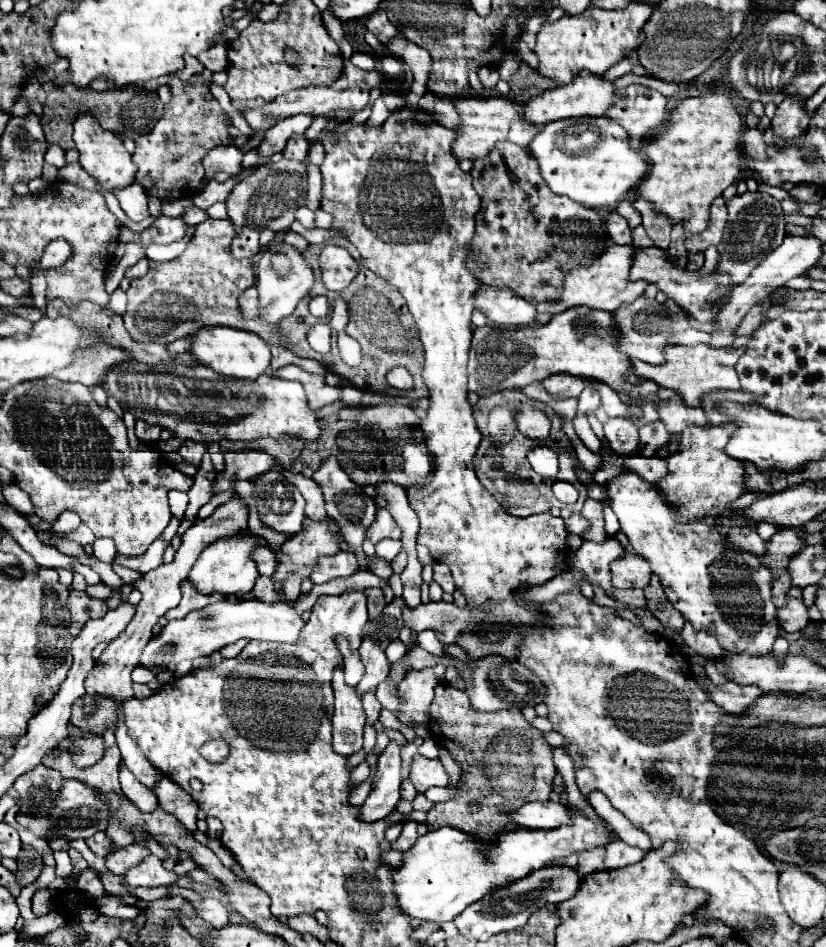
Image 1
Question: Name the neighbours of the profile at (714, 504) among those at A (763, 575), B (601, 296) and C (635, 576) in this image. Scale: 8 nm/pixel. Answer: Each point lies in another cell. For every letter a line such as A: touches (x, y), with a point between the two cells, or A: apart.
A: touches (675, 508)
B: apart
C: apart

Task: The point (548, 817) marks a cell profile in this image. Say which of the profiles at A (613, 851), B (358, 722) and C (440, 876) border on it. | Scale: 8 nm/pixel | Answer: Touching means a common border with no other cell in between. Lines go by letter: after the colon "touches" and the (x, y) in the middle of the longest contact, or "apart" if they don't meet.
A: apart
B: apart
C: touches (551, 829)

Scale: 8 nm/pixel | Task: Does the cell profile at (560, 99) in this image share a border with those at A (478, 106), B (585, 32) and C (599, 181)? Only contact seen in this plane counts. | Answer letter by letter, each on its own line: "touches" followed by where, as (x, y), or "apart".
A: touches (526, 120)
B: touches (577, 76)
C: touches (585, 116)

